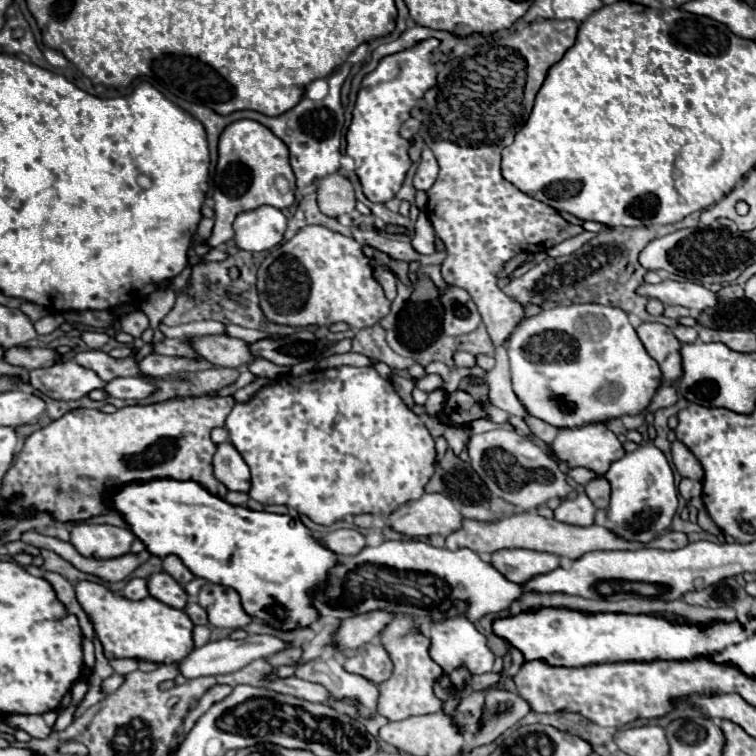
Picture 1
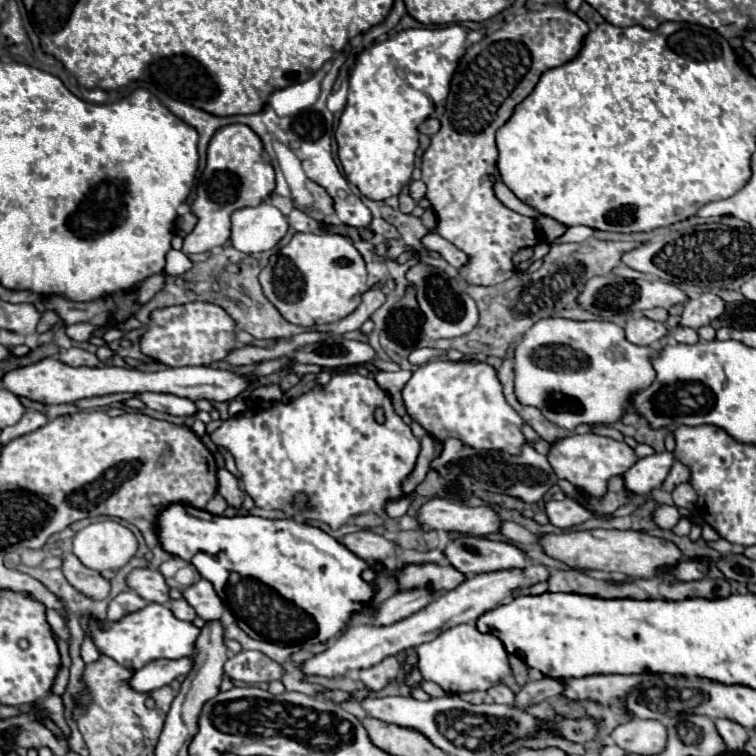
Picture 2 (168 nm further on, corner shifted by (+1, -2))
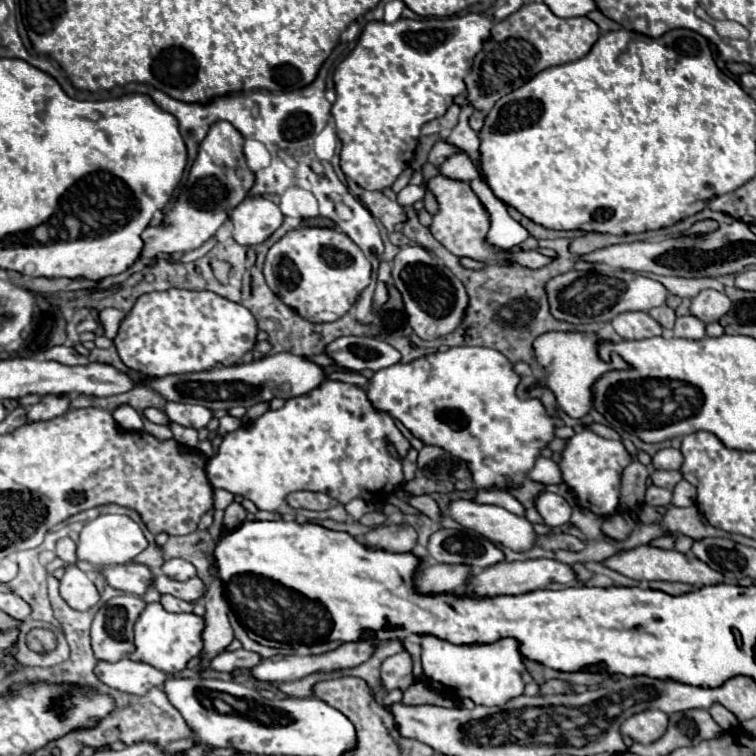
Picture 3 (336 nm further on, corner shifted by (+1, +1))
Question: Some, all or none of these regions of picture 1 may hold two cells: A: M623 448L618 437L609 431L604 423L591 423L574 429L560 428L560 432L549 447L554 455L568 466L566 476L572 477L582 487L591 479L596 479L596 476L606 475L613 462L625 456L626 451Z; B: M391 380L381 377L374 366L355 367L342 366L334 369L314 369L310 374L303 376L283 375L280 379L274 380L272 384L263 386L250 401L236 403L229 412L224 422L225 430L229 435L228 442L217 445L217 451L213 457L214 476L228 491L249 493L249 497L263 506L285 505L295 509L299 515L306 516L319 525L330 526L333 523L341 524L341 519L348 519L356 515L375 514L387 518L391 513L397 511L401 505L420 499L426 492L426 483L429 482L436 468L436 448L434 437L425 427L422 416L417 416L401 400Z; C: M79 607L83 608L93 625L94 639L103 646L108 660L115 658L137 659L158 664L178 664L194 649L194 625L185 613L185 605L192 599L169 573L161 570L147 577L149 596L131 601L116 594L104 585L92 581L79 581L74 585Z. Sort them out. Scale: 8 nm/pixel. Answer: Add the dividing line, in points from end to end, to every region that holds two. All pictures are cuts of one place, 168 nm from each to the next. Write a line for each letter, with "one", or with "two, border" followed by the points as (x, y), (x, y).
A: two, border (568, 468), (587, 468), (595, 476)
B: two, border (228, 442), (240, 454), (249, 469), (250, 486), (248, 492)
C: two, border (149, 596), (154, 596), (170, 606), (183, 610)

